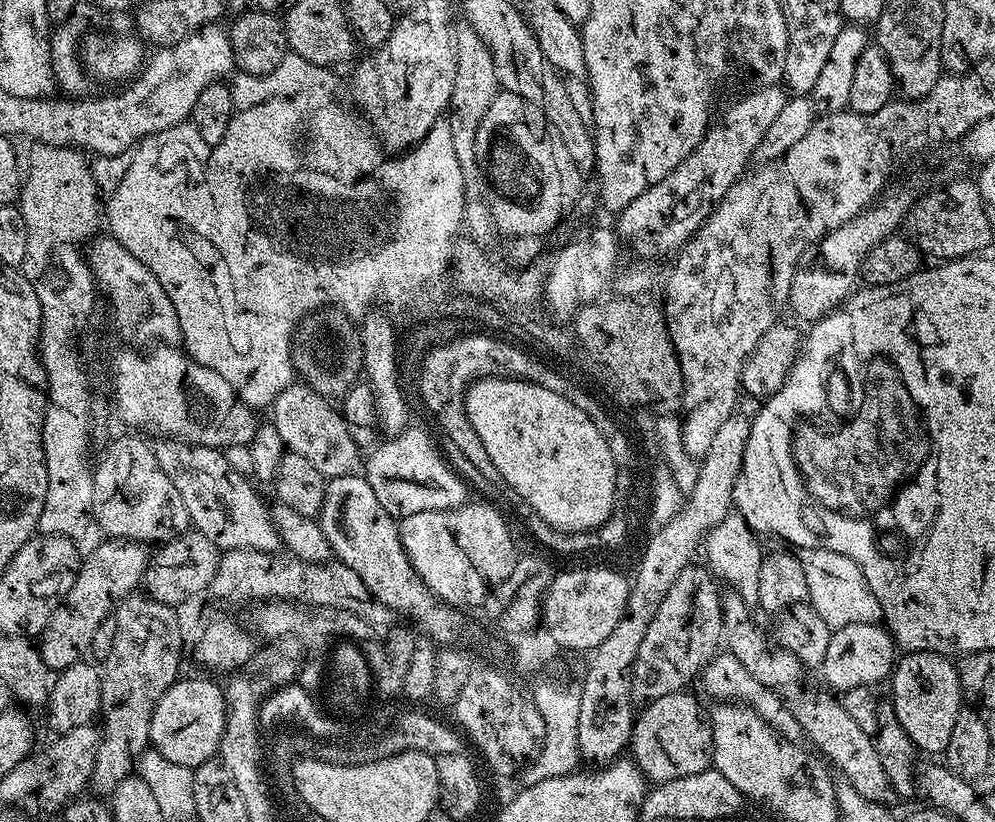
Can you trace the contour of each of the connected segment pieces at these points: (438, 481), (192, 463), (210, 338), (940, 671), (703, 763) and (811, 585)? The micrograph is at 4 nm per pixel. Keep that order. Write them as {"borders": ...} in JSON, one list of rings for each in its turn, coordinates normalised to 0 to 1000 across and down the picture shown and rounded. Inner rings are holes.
{"borders":[[[[411,518],[402,532],[385,538],[379,539],[369,551],[364,569],[366,583],[376,596],[376,606],[384,611],[388,625],[405,635],[416,625],[452,623],[467,617],[469,591],[454,575],[453,567],[442,556],[441,547],[424,522]]],[[[172,533],[162,534],[155,549],[171,586],[179,591],[183,611],[187,611],[192,641],[211,655],[217,667],[226,673],[250,670],[277,674],[277,670],[282,670],[281,651],[273,634],[270,614],[265,614],[264,606],[249,585],[250,580],[237,573],[224,549],[199,545]]],[[[292,66],[285,69],[285,74],[279,80],[275,80],[275,85],[271,85],[271,90],[266,92],[256,92],[250,88],[241,88],[234,91],[231,97],[231,106],[233,108],[233,123],[237,130],[237,135],[233,137],[233,148],[231,151],[231,158],[229,159],[229,168],[225,174],[220,176],[212,176],[202,168],[200,159],[196,157],[194,152],[190,150],[183,150],[178,155],[172,155],[171,158],[165,161],[161,169],[154,169],[151,174],[138,176],[130,196],[129,209],[124,214],[123,221],[112,235],[112,243],[107,253],[107,263],[109,265],[109,273],[111,275],[111,285],[116,288],[121,298],[125,299],[131,309],[135,310],[135,314],[139,314],[153,333],[158,336],[163,343],[163,348],[167,353],[167,358],[171,358],[171,367],[175,367],[175,377],[179,377],[179,392],[183,397],[183,406],[185,412],[183,415],[183,423],[188,432],[192,433],[194,438],[198,438],[203,445],[207,445],[211,450],[215,450],[215,455],[223,455],[223,460],[227,460],[227,465],[231,465],[231,470],[235,470],[237,481],[241,483],[244,490],[248,491],[250,496],[254,499],[262,499],[261,496],[268,498],[279,484],[279,479],[283,479],[283,474],[287,474],[290,467],[294,466],[295,457],[293,457],[293,450],[295,455],[295,437],[292,433],[292,418],[296,406],[296,398],[299,397],[299,392],[305,387],[305,383],[309,380],[310,375],[318,373],[319,370],[324,370],[326,366],[342,366],[342,370],[350,371],[350,375],[354,375],[354,378],[361,378],[366,373],[366,370],[370,369],[370,365],[374,365],[374,331],[390,331],[390,326],[394,322],[394,311],[398,311],[398,292],[406,292],[408,287],[408,263],[424,263],[424,253],[439,253],[443,260],[450,260],[450,258],[456,258],[456,268],[458,271],[465,274],[468,268],[468,255],[466,246],[466,223],[464,221],[464,202],[460,202],[460,191],[457,189],[456,168],[452,165],[452,158],[449,150],[443,148],[437,151],[434,155],[434,162],[427,168],[421,175],[421,178],[414,184],[411,184],[409,189],[405,191],[408,196],[408,202],[400,202],[400,192],[398,192],[398,202],[396,202],[396,192],[390,192],[390,202],[388,202],[388,192],[374,191],[374,179],[379,179],[380,172],[377,164],[369,163],[370,165],[354,165],[354,141],[341,127],[338,122],[333,122],[330,118],[330,112],[313,92],[315,89],[311,86],[312,79],[309,78],[302,68],[294,68]],[[380,229],[384,229],[396,238],[398,243],[394,246],[388,246],[384,243],[384,234]]],[[[913,793],[906,799],[895,832],[894,858],[901,870],[904,889],[910,891],[911,900],[926,916],[949,915],[952,910],[954,914],[967,875],[965,860],[971,850],[964,811],[954,799],[940,793]]],[[[688,839],[686,842],[669,844],[668,848],[661,848],[656,850],[654,854],[651,854],[651,858],[648,861],[644,860],[642,863],[641,870],[639,872],[639,881],[635,886],[635,898],[633,901],[633,916],[639,923],[638,933],[642,938],[646,939],[648,945],[652,950],[663,949],[662,951],[674,951],[676,949],[687,949],[691,944],[701,944],[707,939],[713,938],[717,933],[716,931],[716,886],[712,882],[712,876],[708,872],[708,861],[694,847],[694,841]]],[[[812,669],[807,673],[806,685],[815,738],[838,766],[855,759],[878,759],[885,753],[883,732],[869,708],[866,693],[854,679],[827,669]]]]}

